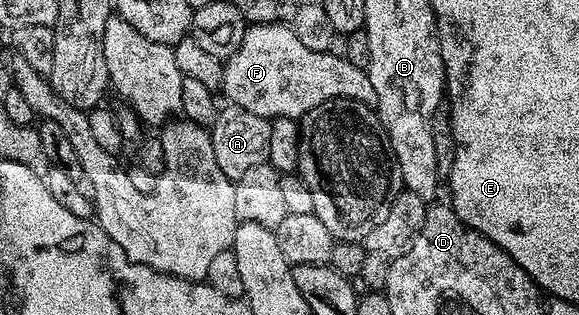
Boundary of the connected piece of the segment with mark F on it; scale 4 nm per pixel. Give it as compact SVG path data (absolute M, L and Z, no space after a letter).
M251 24L241 46L223 66L221 92L237 108L261 114L272 121L276 116L302 118L309 110L337 98L360 100L374 105L377 94L364 69L353 66L346 55L335 56L334 51L309 50L305 42L286 24Z

